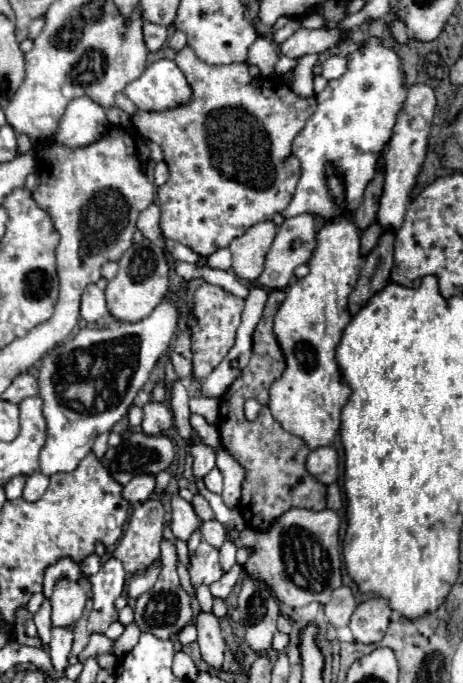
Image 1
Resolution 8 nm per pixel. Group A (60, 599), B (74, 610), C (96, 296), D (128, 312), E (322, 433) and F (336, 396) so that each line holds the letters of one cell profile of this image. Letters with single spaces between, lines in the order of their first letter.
A B
C
D
E F

